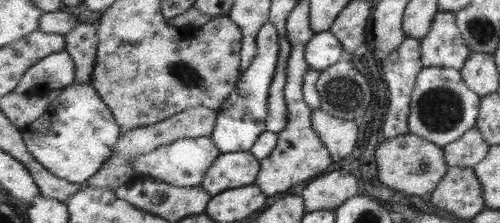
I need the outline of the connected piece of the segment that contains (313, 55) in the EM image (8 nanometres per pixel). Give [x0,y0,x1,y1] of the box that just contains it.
[305,30,346,71]

